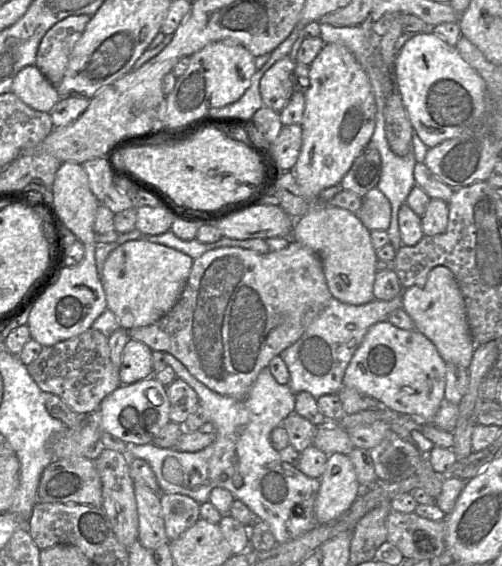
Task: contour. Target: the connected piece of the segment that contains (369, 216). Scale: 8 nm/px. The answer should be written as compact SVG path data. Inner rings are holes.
M376 186L363 196L356 215L369 231L386 231L391 223L391 212L390 201Z

